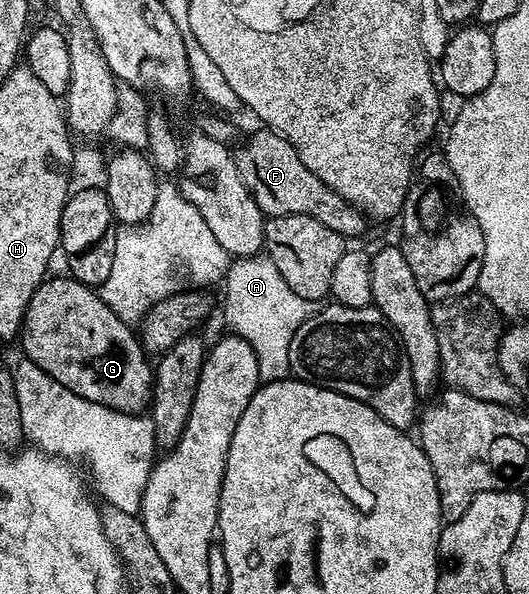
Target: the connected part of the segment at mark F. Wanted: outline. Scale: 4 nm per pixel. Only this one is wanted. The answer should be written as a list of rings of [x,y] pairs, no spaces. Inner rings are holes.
[[[261,128],[247,142],[247,148],[236,151],[240,176],[247,184],[249,194],[255,200],[261,213],[268,217],[307,215],[327,225],[333,232],[339,232],[347,240],[361,235],[365,230],[366,217],[338,193],[327,188],[300,160],[295,148],[281,134],[268,128]]]

